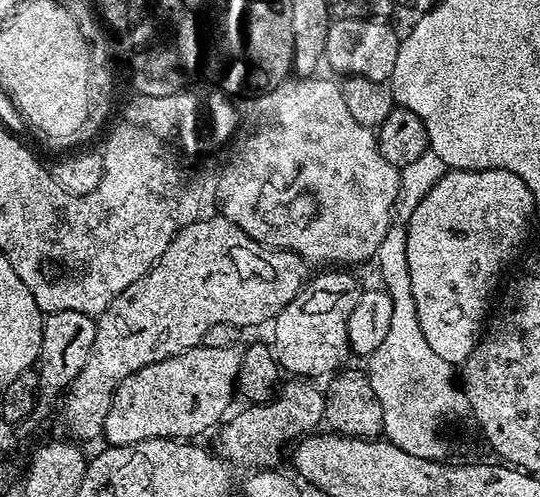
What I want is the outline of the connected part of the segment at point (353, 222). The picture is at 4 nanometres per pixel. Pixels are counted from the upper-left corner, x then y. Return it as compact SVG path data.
M293 77L252 100L254 103L250 105L249 112L245 111L240 120L240 134L232 140L233 148L229 151L229 160L226 161L225 168L221 171L221 180L217 183L217 195L221 198L219 211L226 219L239 225L239 229L243 229L243 233L247 233L247 237L259 241L265 247L278 247L281 251L293 251L310 265L361 263L364 259L372 260L376 256L383 237L387 237L390 226L394 222L401 172L387 161L383 161L383 153L379 153L376 134L370 128L359 125L359 121L355 121L355 117L351 117L351 112L348 111L346 103L343 101L340 82L332 83L329 79L319 78Z

